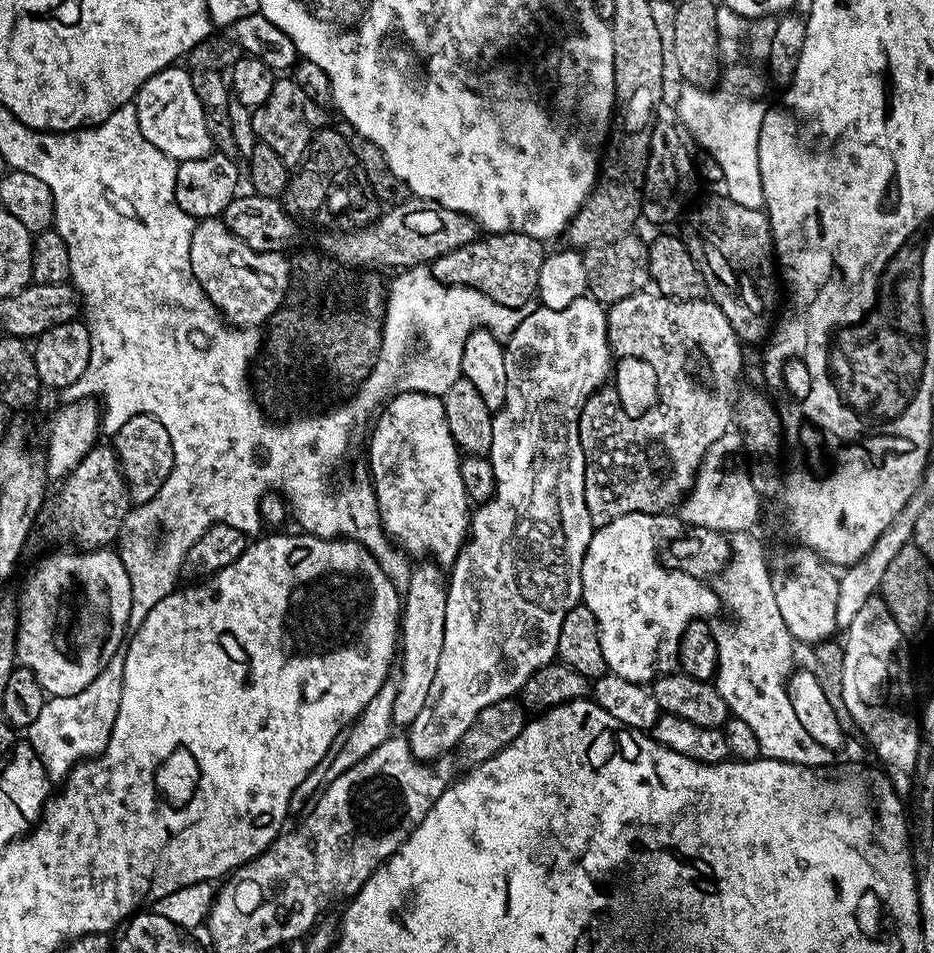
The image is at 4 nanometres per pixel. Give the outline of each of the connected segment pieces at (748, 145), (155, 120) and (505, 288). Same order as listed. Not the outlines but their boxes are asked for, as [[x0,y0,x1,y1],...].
[[696,68,766,210],[134,66,214,162],[430,232,546,308]]

